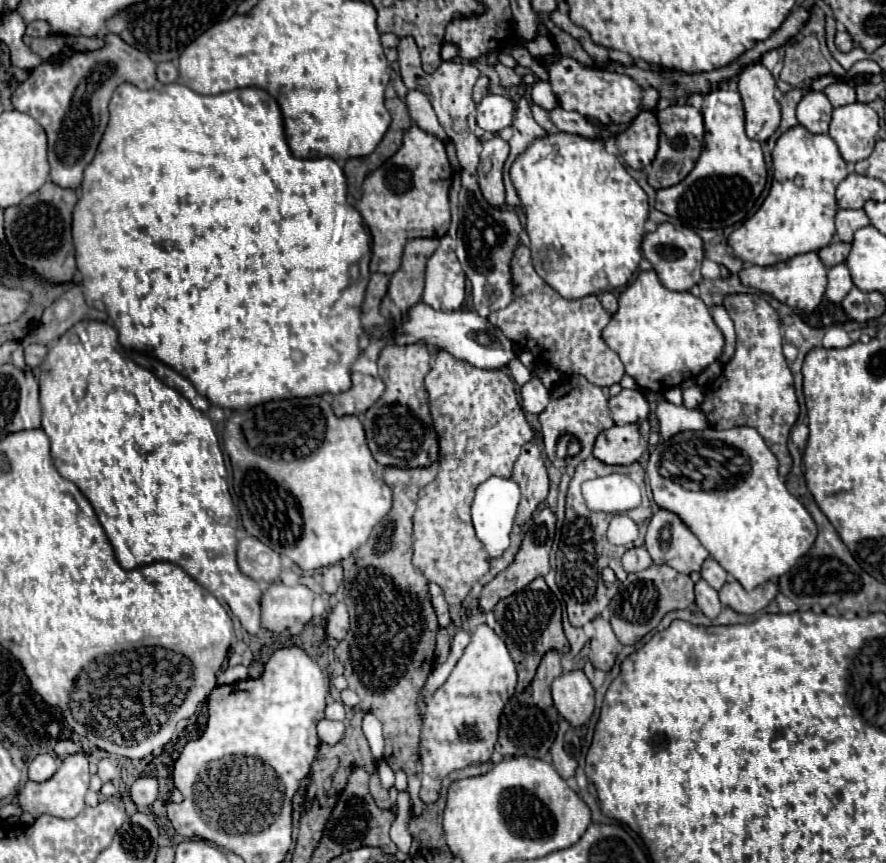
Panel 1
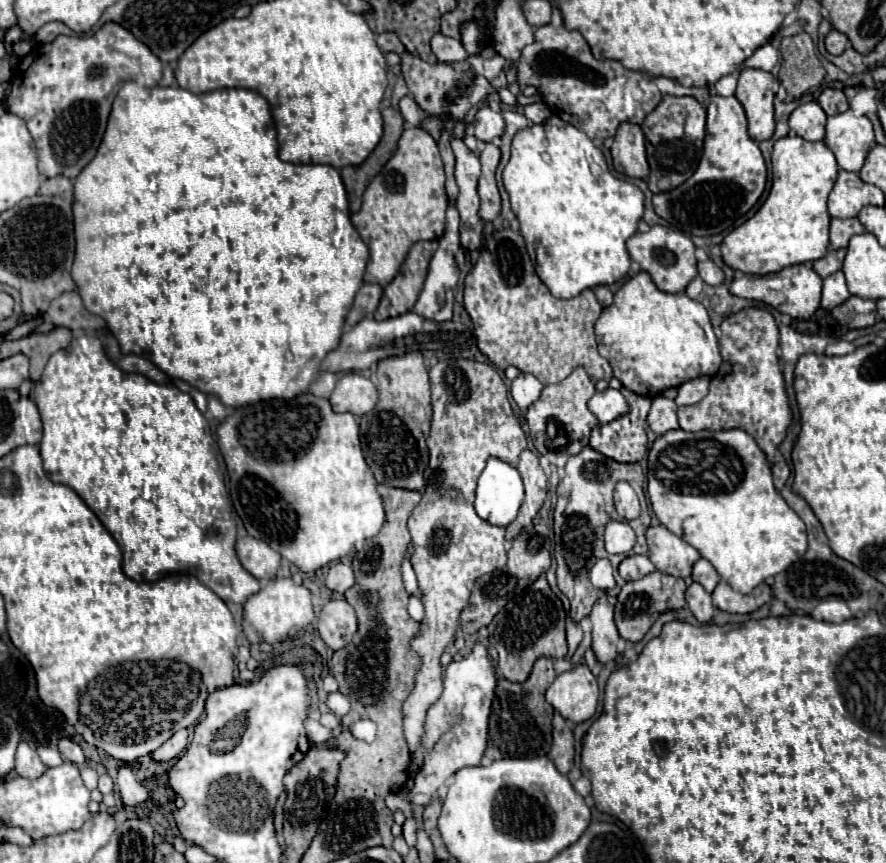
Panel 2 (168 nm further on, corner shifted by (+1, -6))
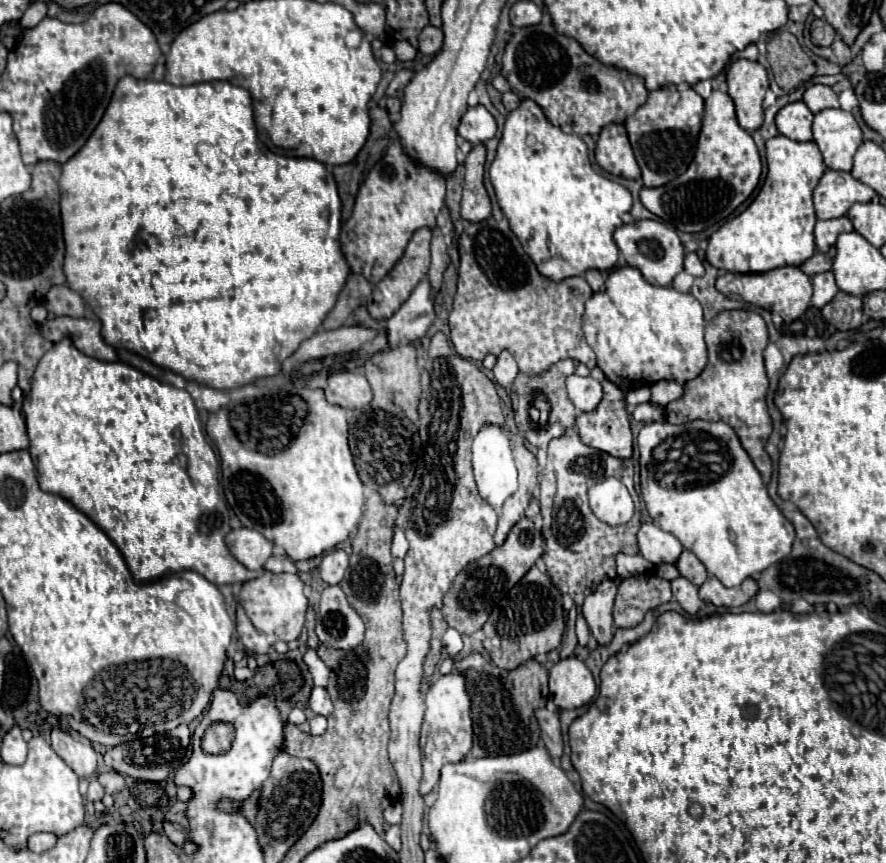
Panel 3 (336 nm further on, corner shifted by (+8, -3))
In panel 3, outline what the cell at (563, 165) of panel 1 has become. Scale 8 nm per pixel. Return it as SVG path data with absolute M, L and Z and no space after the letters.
M523 99L505 119L503 137L489 167L489 179L499 207L509 219L511 231L521 241L525 253L535 261L539 273L553 281L561 281L565 277L583 275L589 269L605 271L617 263L619 249L613 241L613 231L623 225L621 215L631 209L631 193L617 181L593 171L587 145L579 135L567 135L555 129L555 125L545 121L545 115L535 101Z

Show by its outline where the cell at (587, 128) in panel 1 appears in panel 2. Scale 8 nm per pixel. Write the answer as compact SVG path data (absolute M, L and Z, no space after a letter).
M536 102L536 104L530 104L524 108L524 116L532 122L532 124L542 124L546 122L552 114L548 110L548 106L544 102Z

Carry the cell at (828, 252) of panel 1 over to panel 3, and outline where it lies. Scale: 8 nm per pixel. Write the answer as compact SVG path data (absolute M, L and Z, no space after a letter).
M815 253L811 259L807 259L799 269L805 273L805 275L809 275L809 277L813 277L813 275L817 275L817 273L825 273L825 271L831 271L831 265L833 265L833 255L831 253Z

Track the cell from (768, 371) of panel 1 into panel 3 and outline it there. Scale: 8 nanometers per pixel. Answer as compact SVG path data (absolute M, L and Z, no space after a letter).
M721 311L705 325L705 341L709 361L703 373L683 385L683 397L665 407L669 423L687 423L695 419L725 421L737 433L743 449L749 453L753 465L767 483L771 477L771 459L765 451L767 437L771 435L771 417L767 413L767 373L763 365L763 351L769 343L767 325L761 315L753 311Z

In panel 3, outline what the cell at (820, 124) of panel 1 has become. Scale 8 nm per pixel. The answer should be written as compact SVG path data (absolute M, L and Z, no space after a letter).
M803 101L789 103L783 109L779 109L775 117L777 129L781 135L793 139L793 141L811 141L811 123L813 123L813 113Z

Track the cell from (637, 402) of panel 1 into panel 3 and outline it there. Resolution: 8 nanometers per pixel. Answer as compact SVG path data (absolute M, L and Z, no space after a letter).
M577 373L565 379L569 399L579 411L593 411L601 401L601 383L593 377L579 377Z

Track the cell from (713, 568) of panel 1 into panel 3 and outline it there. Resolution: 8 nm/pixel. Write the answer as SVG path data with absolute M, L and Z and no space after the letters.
M687 549L681 553L681 557L677 559L677 563L675 563L675 567L679 569L679 573L685 577L685 579L689 579L693 585L703 585L703 581L709 577L709 573L707 573L707 569L701 565L701 561L693 555L693 553L689 553Z

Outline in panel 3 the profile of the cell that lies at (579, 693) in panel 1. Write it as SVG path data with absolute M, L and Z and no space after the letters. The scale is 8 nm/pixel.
M567 657L551 667L549 691L559 709L575 709L589 703L597 687L585 663L577 657Z

